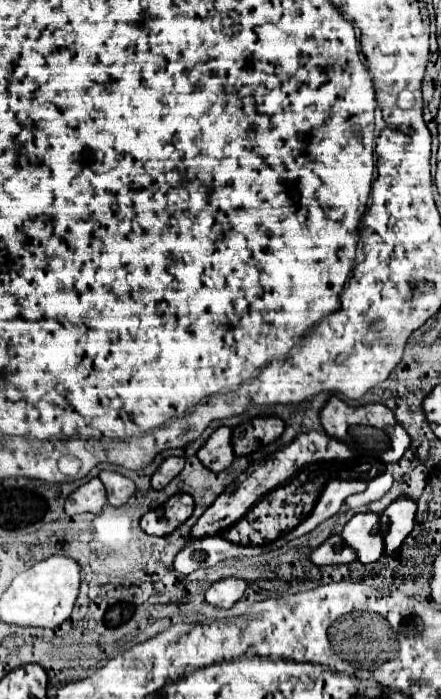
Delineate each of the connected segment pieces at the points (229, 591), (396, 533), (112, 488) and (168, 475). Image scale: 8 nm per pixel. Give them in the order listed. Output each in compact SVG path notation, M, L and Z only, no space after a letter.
M227 577L221 579L217 583L213 583L207 593L205 593L205 601L213 607L221 607L221 609L231 609L241 597L243 591L247 587L247 581L243 579L235 579L235 577Z
M401 497L393 501L383 513L381 513L381 531L385 541L385 555L393 555L403 539L411 533L413 521L415 521L417 505L415 501Z
M101 471L99 479L103 481L105 489L107 489L107 501L109 505L123 505L127 503L127 499L135 493L135 483L127 477L123 477L121 473L115 471Z
M167 457L161 467L155 471L153 479L151 479L151 485L153 489L163 489L185 465L185 459L183 457Z

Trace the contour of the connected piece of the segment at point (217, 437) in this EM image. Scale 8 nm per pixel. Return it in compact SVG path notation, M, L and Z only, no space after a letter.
M229 427L215 429L211 437L205 441L205 445L197 451L197 457L207 469L215 473L227 469L235 459L235 453L231 447L231 429Z

